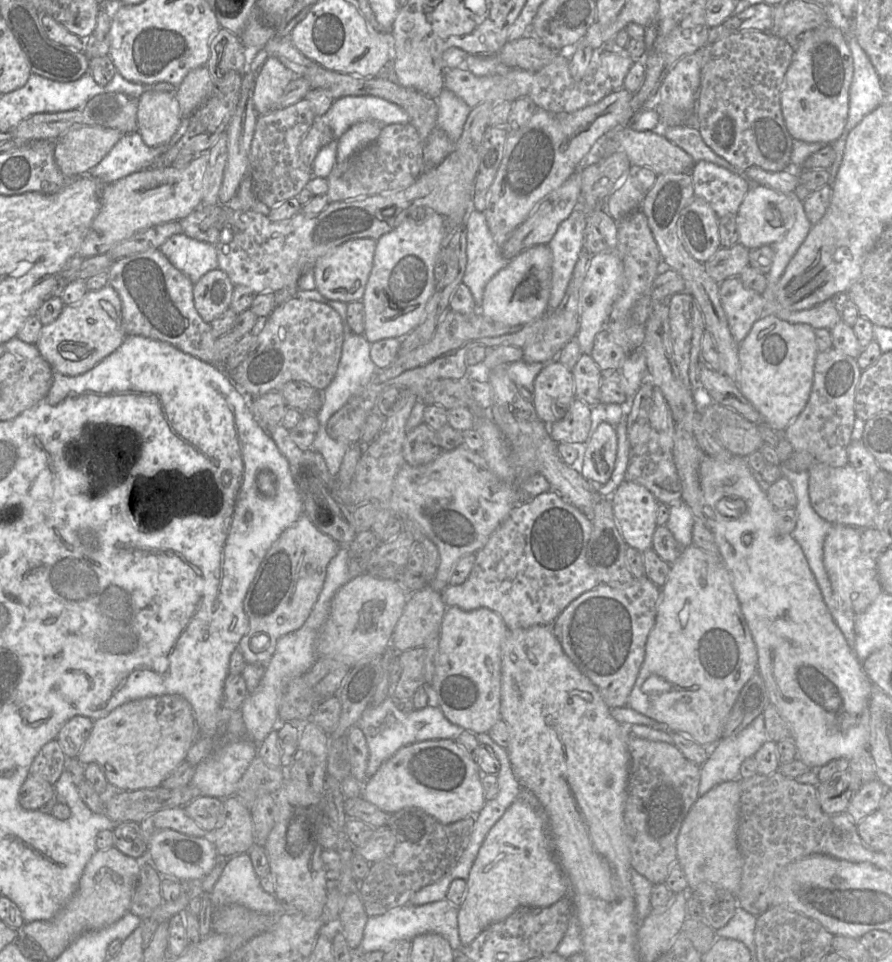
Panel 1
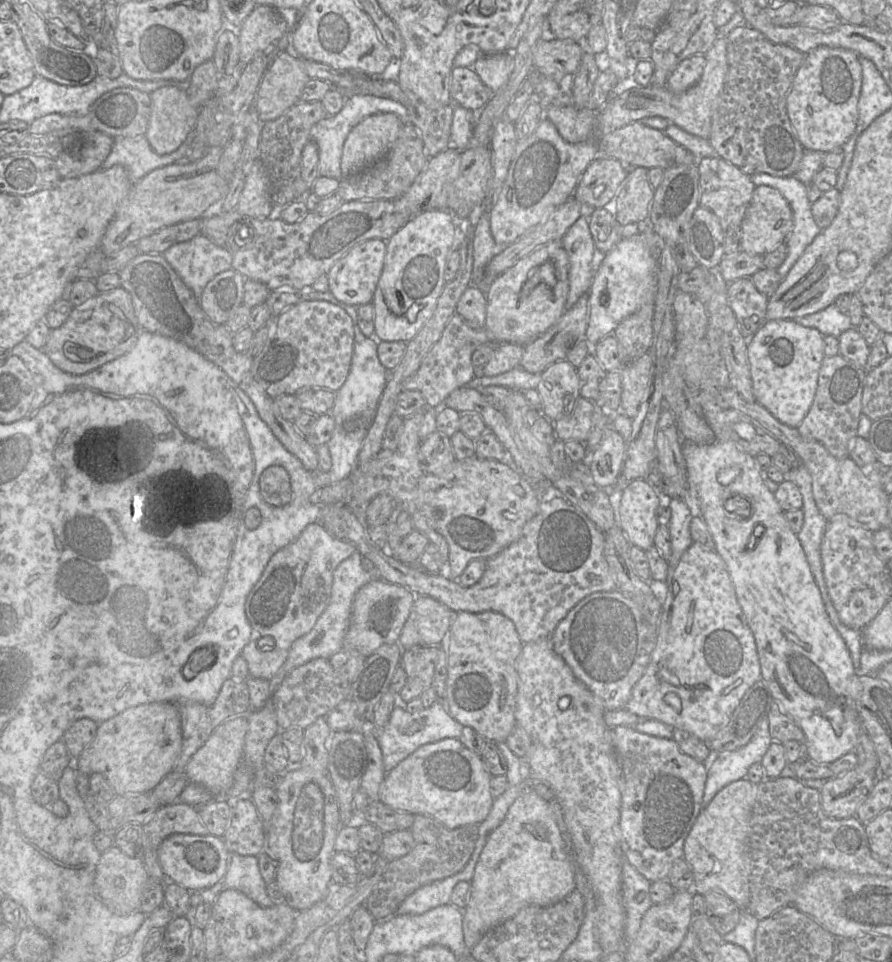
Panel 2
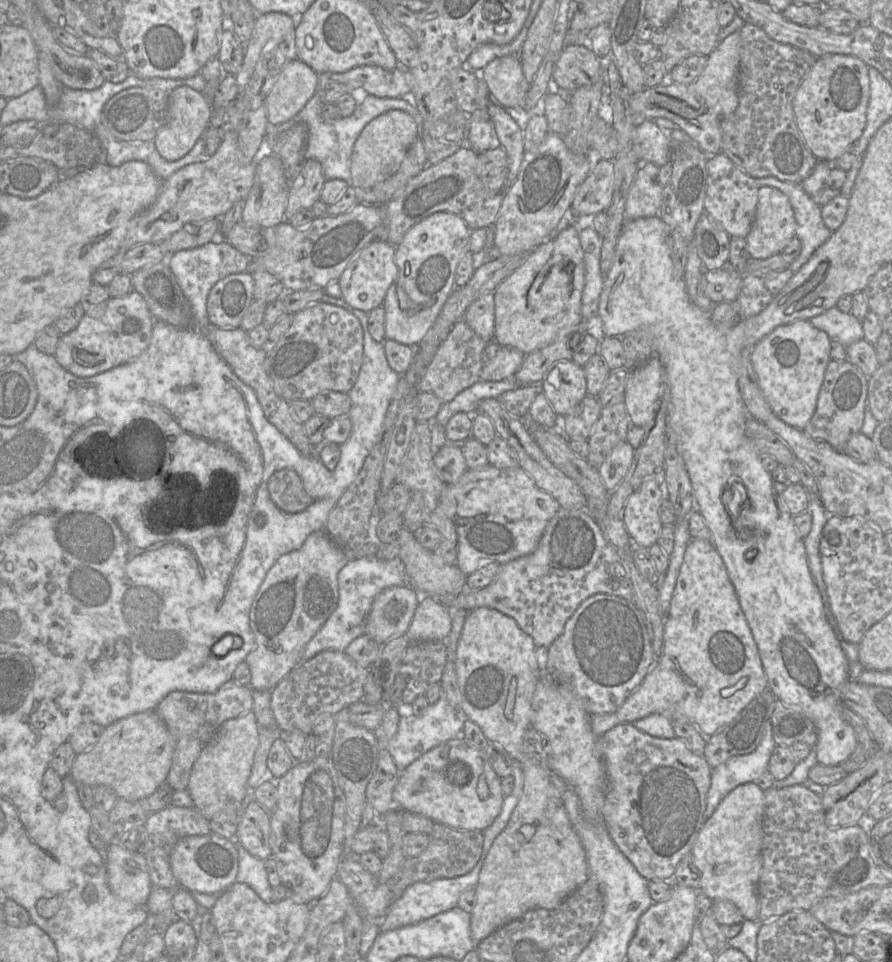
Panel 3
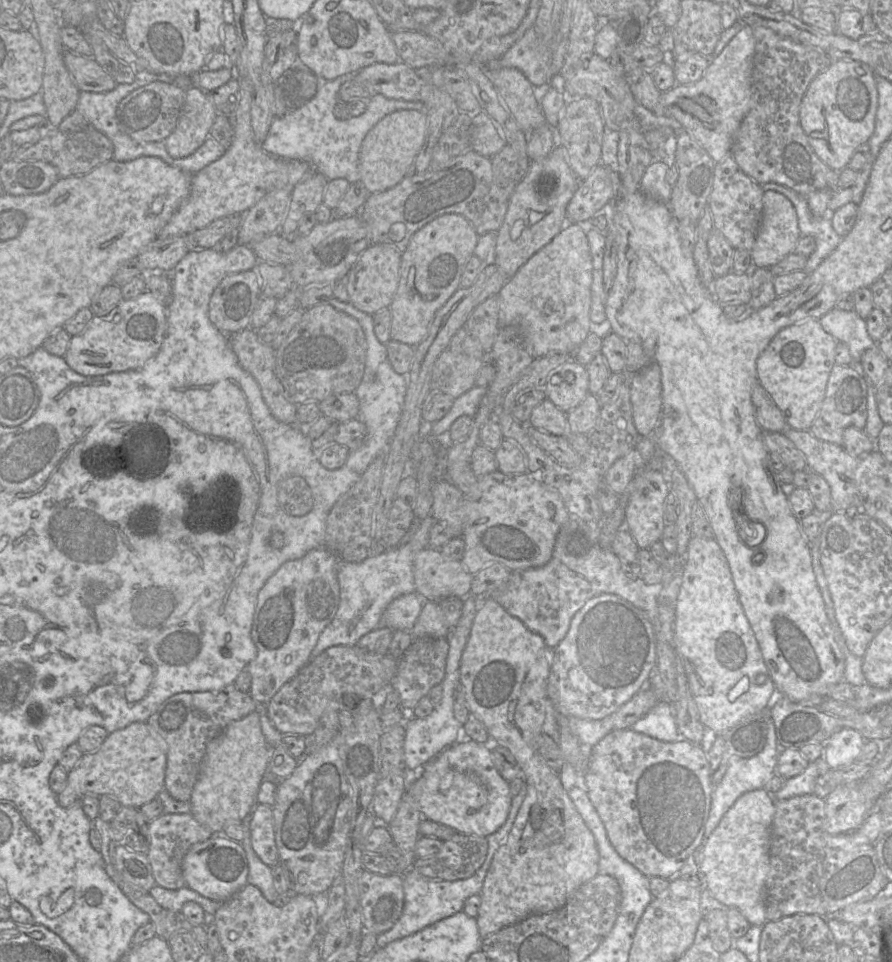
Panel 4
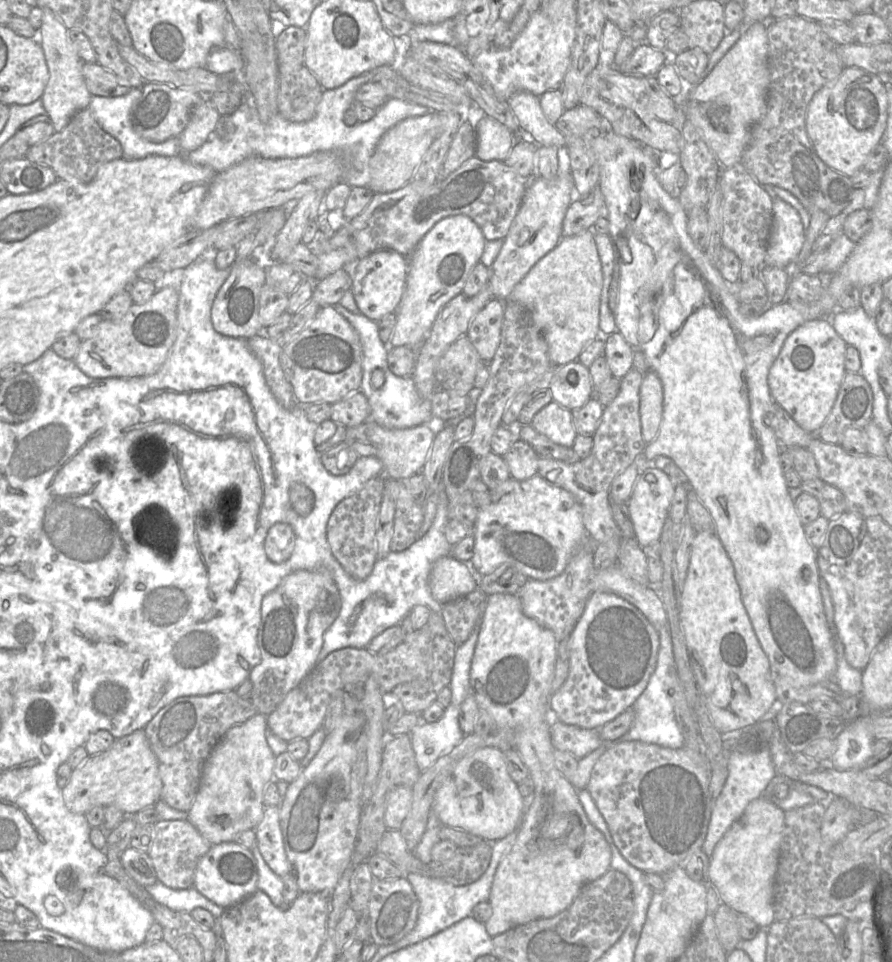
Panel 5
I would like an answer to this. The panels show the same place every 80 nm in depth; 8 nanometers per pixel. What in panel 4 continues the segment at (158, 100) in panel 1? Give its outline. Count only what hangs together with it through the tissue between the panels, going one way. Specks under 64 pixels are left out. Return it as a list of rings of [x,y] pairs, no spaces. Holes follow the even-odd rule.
[[[187,87],[184,105],[174,131],[164,140],[175,159],[193,154],[209,137],[217,111],[208,92]]]

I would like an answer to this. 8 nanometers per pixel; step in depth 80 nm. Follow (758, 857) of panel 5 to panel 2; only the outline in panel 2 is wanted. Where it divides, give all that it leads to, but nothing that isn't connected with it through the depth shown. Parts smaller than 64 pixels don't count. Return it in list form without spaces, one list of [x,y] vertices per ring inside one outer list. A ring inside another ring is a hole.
[[[740,779],[734,781],[728,784],[727,786],[725,786],[724,788],[722,788],[709,802],[709,804],[706,807],[701,809],[684,843],[683,859],[685,859],[685,861],[689,864],[694,875],[694,885],[692,888],[693,892],[704,895],[711,890],[721,890],[730,899],[732,899],[741,910],[743,909],[747,910],[747,906],[750,900],[749,876],[751,872],[751,859],[749,854],[748,841],[749,841],[749,833],[750,833],[750,819],[751,819],[752,808],[756,800],[756,793],[757,793],[757,784],[754,784],[746,779]]]

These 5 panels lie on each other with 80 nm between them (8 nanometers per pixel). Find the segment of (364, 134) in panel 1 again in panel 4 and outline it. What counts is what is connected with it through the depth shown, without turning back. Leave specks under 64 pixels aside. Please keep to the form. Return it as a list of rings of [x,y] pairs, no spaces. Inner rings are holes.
[[[398,110],[381,119],[365,136],[359,152],[360,181],[370,193],[396,186],[413,171],[414,161],[426,136],[427,118],[423,111]]]

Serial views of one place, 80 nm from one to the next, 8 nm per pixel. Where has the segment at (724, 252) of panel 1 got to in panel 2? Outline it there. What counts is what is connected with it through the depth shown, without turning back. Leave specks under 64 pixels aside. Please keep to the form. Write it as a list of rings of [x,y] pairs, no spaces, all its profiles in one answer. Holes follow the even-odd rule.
[[[743,250],[730,255],[725,254],[718,266],[718,270],[726,282],[751,277],[764,268],[763,256],[749,254]]]

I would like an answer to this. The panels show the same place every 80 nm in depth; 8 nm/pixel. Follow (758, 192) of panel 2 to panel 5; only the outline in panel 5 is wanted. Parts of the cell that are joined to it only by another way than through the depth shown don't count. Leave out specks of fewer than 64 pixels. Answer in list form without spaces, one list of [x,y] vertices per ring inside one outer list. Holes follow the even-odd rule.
[[[772,199],[773,222],[764,266],[791,270],[805,241],[804,228],[798,212],[785,201]]]

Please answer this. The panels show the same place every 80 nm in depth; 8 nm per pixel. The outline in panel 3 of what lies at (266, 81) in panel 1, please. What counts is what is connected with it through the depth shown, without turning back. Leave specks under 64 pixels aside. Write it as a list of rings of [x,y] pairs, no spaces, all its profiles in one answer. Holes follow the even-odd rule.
[[[296,58],[283,68],[264,99],[270,124],[283,123],[301,111],[317,91],[320,76]]]

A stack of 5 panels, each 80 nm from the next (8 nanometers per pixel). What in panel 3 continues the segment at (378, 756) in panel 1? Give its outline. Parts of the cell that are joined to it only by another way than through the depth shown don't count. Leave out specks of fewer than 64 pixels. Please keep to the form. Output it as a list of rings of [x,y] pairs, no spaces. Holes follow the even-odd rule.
[[[441,689],[437,702],[428,705],[422,714],[400,716],[397,733],[387,743],[386,750],[401,771],[433,747],[451,739],[463,738],[463,725],[464,718],[453,711]]]

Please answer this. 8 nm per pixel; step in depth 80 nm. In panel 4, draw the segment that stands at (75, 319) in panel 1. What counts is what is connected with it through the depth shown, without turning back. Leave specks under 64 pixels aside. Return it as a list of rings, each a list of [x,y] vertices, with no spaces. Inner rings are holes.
[[[145,291],[121,303],[105,316],[92,318],[86,329],[72,336],[64,360],[76,373],[86,377],[102,377],[138,369],[160,350],[167,330],[167,309],[155,294]]]

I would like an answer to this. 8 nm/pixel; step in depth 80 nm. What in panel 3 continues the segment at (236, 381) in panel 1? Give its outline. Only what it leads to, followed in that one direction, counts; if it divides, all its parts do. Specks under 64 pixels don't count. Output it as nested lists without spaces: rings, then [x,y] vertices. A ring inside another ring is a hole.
[[[318,301],[293,314],[292,323],[276,346],[266,352],[265,369],[277,395],[287,401],[310,400],[324,390],[347,393],[362,365],[363,331],[355,315]]]

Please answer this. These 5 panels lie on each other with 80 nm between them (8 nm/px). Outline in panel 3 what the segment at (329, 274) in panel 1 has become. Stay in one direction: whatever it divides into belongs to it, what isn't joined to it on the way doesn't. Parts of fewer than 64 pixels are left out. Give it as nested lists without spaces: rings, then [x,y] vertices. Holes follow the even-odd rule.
[[[374,240],[362,248],[337,279],[342,299],[352,307],[369,312],[382,306],[389,287],[398,277],[395,263],[395,247],[384,240]]]

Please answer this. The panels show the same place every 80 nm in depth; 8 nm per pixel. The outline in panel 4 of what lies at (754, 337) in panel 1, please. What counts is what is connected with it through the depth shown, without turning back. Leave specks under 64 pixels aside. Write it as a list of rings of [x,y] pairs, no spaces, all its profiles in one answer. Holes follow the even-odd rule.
[[[819,319],[805,320],[780,330],[758,357],[758,380],[791,428],[809,431],[812,426],[822,407],[831,370],[836,364],[838,342],[822,328]]]

